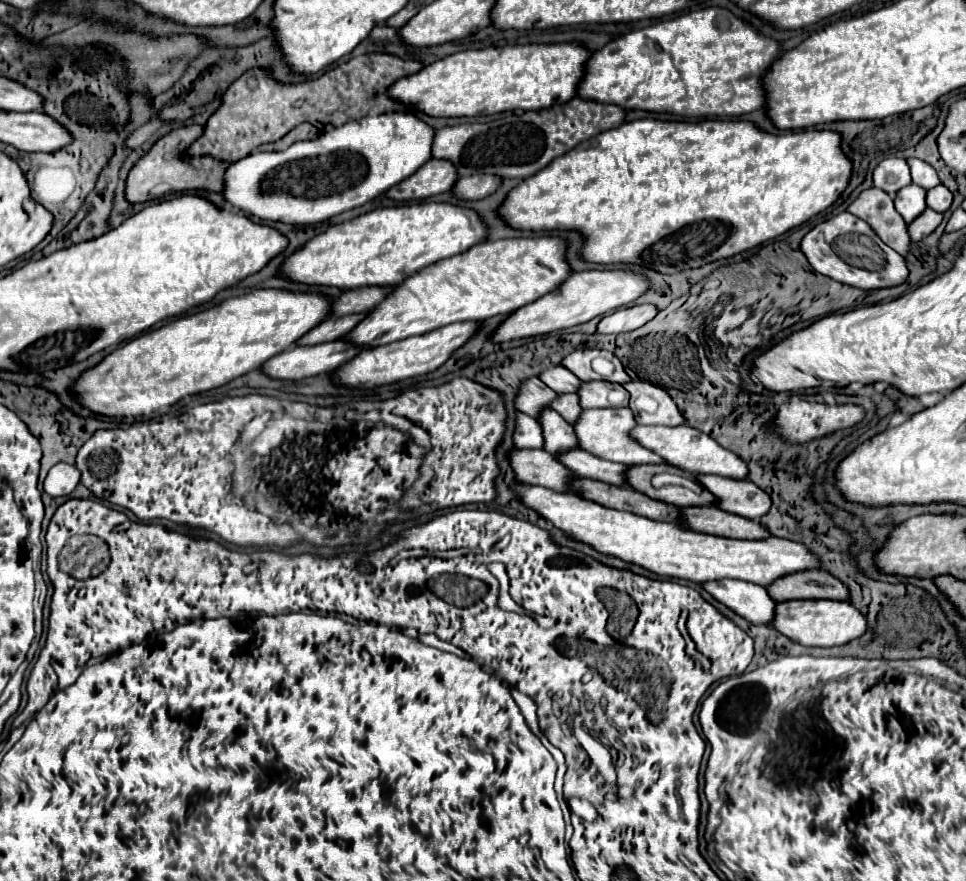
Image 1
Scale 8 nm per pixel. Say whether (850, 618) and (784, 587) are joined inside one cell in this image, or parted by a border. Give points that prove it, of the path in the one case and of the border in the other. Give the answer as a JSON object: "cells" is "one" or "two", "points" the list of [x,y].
{"cells":"two","points":[[776,602],[786,602],[787,600],[810,599],[827,599],[838,601],[848,600]]}

